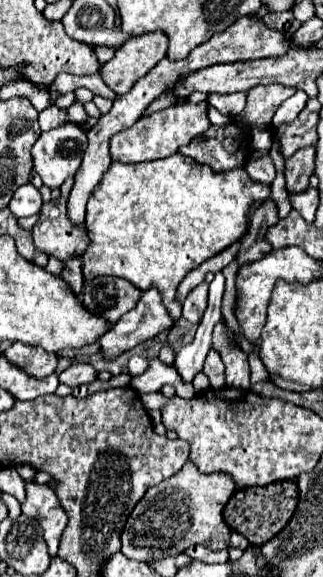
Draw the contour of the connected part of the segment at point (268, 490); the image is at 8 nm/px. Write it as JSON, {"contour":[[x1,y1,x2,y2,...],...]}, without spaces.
{"contour":[[281,480,275,484,267,484,267,486,253,486,253,488,237,490,229,498,229,502,223,510,223,518,233,530,243,534,249,540,249,544,263,546,279,530,283,530,285,524,289,522,289,518,293,516,293,510,297,506,297,494,299,494,299,490,297,490,295,480]]}

